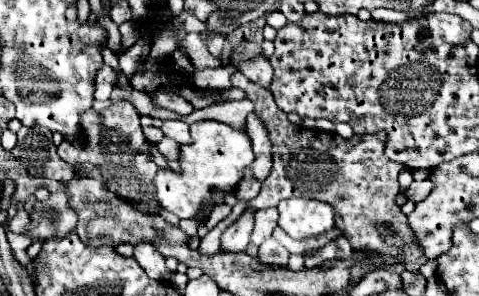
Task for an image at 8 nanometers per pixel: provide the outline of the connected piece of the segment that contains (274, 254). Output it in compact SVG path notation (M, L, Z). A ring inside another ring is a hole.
M273 237L265 239L261 245L259 245L259 261L263 263L279 263L279 265L285 265L289 259L289 251L277 243Z

